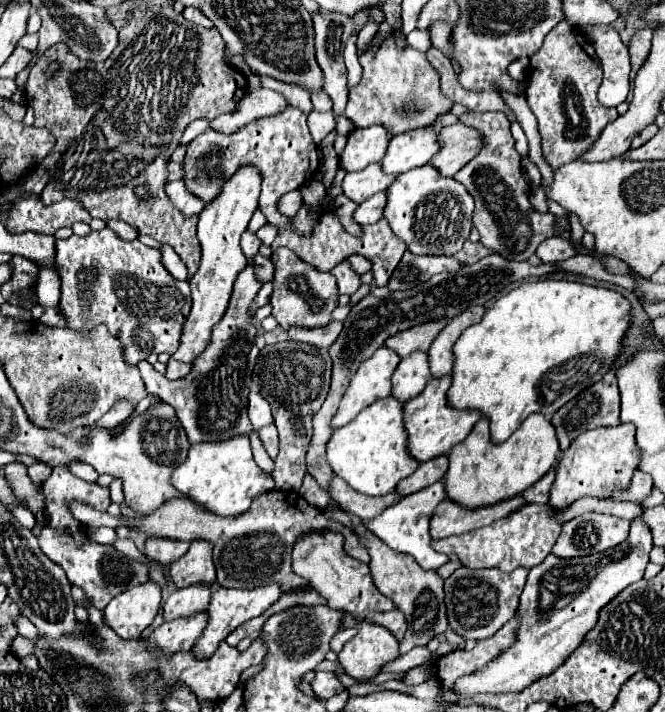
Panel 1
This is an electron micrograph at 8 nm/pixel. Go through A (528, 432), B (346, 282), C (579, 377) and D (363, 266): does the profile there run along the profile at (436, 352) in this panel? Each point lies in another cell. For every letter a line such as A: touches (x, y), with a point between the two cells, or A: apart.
A: apart
B: apart
C: touches (459, 337)
D: apart

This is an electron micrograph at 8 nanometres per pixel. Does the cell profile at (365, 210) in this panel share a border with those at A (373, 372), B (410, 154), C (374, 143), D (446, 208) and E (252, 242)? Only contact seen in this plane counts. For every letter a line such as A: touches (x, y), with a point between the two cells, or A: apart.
A: apart
B: apart
C: apart
D: touches (384, 204)
E: apart

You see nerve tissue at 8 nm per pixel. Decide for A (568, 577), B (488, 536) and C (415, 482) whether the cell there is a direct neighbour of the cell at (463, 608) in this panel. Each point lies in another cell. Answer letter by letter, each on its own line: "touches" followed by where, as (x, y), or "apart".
A: touches (522, 590)
B: touches (495, 568)
C: apart

